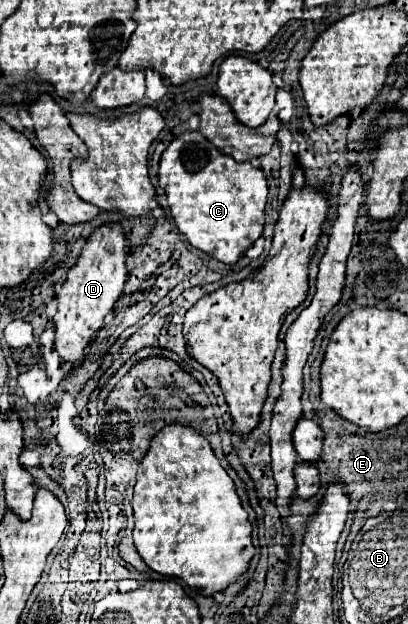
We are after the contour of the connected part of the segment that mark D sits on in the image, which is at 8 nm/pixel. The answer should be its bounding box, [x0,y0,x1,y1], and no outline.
[54,224,128,366]

